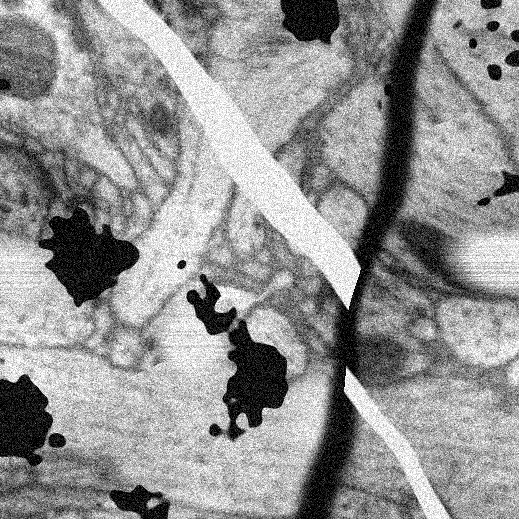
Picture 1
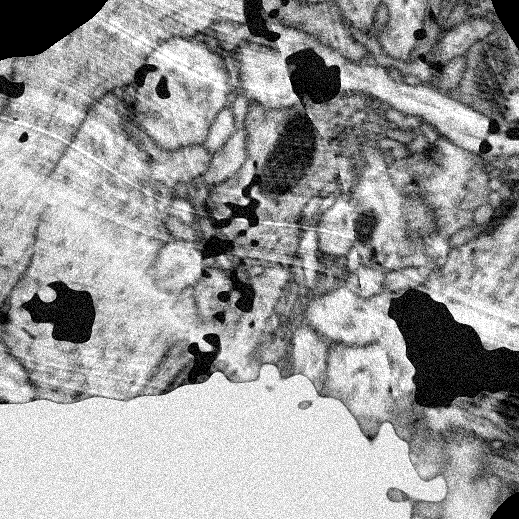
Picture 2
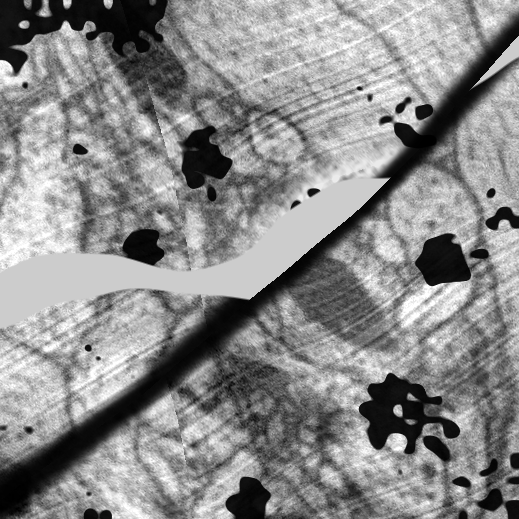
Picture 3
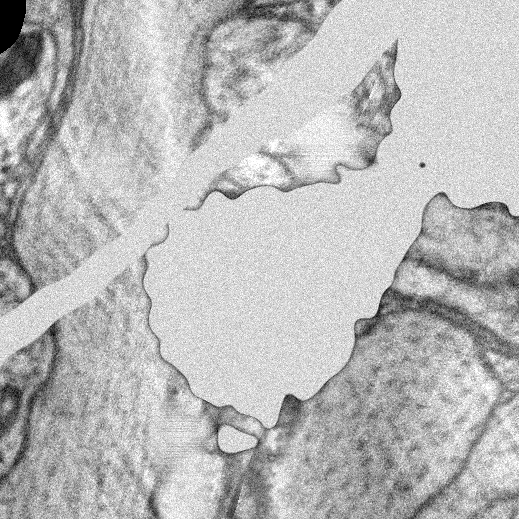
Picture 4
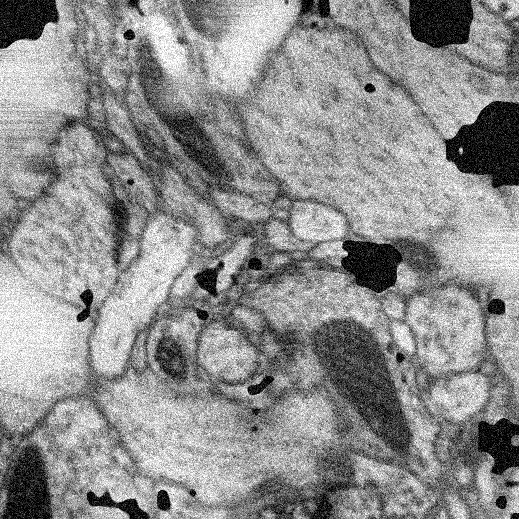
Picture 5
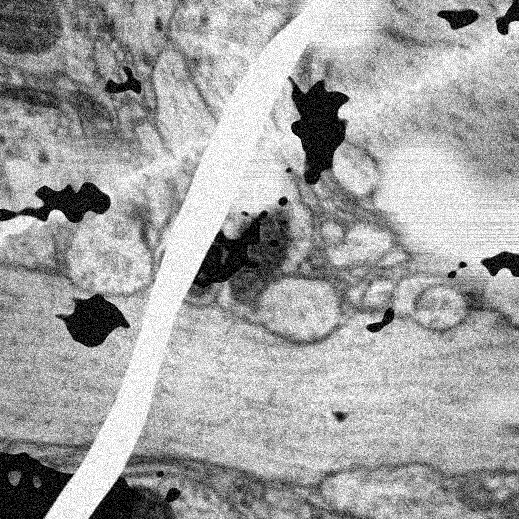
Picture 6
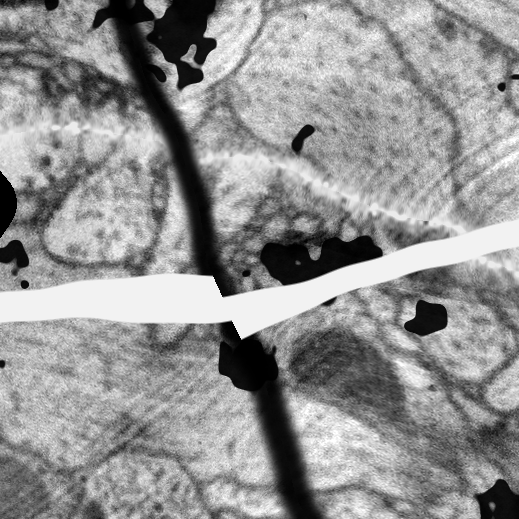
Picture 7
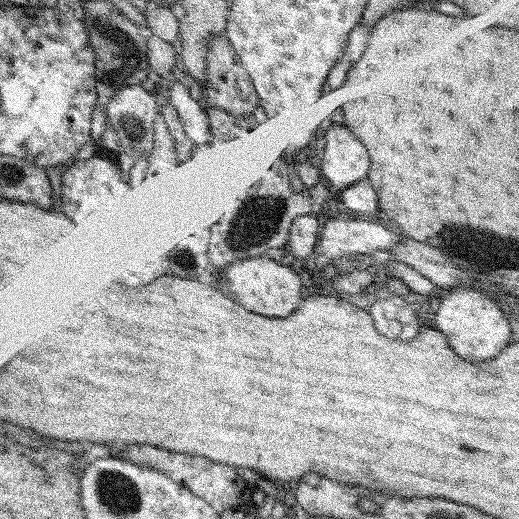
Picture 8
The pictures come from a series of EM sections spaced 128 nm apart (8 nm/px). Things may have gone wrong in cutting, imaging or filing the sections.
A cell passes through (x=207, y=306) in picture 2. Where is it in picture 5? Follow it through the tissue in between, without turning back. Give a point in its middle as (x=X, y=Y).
(x=277, y=234)

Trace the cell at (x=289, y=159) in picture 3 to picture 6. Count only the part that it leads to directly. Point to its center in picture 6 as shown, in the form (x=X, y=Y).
(x=357, y=172)

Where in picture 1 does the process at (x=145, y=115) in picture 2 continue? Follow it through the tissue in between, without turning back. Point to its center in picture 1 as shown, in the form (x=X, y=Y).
(x=493, y=332)

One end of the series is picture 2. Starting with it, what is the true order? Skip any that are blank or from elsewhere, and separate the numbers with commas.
2, 3, 5, 7, 1, 4, 6, 8

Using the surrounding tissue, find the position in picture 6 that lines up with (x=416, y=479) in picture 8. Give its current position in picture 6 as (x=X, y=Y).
(x=454, y=465)

